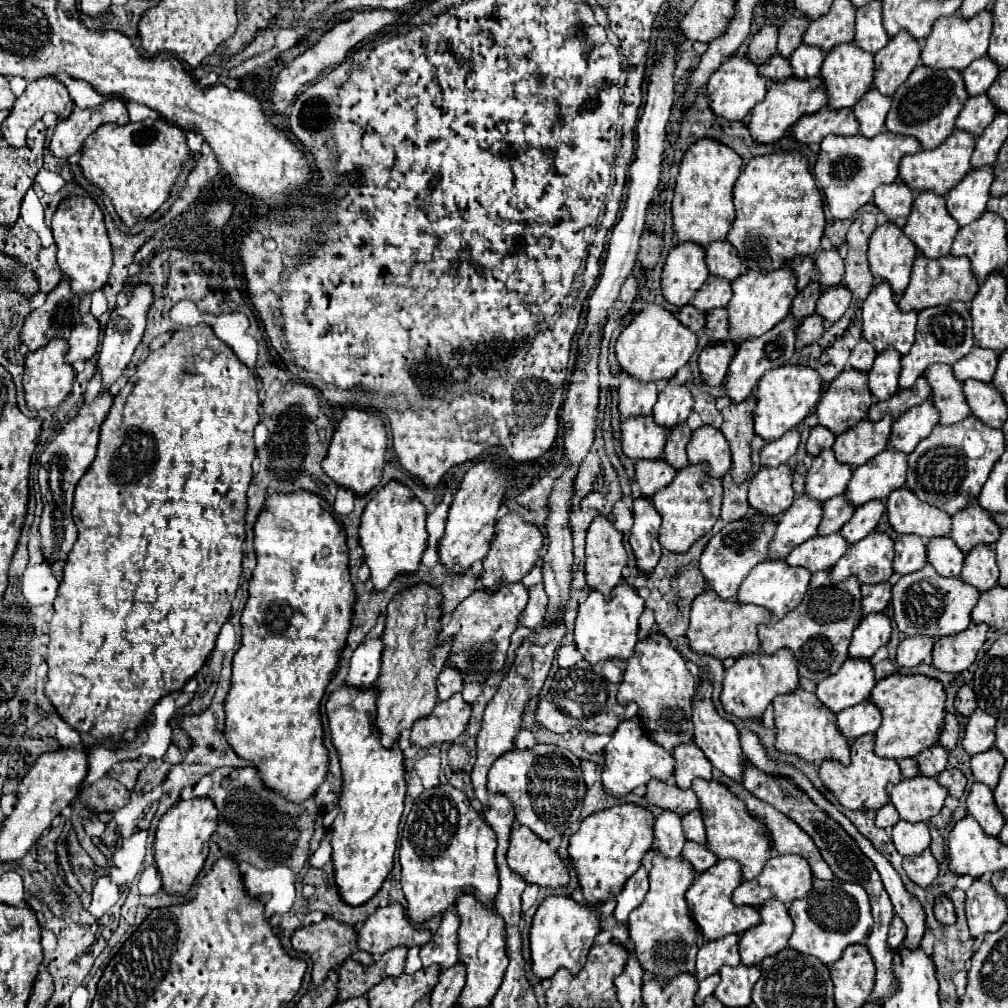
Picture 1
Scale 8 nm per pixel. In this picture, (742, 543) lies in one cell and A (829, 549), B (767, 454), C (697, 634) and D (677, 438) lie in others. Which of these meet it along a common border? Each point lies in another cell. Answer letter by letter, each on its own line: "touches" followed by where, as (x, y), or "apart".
A: apart
B: apart
C: touches (719, 595)
D: apart

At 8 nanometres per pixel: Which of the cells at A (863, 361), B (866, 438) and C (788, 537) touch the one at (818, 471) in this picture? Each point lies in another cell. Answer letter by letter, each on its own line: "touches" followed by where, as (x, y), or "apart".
A: apart
B: touches (840, 460)
C: touches (812, 499)

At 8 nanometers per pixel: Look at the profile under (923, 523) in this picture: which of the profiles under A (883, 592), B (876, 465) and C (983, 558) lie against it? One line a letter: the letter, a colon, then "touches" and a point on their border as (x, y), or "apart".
A: apart
B: touches (894, 491)
C: apart

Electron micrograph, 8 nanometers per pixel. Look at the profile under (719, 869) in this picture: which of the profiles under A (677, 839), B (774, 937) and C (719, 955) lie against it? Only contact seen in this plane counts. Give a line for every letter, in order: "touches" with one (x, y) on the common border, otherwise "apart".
A: apart
B: touches (755, 925)
C: touches (722, 936)

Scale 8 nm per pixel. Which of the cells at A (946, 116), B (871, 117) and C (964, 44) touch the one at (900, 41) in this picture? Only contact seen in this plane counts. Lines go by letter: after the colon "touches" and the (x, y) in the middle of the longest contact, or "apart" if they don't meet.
A: touches (906, 80)
B: touches (881, 92)
C: touches (920, 52)

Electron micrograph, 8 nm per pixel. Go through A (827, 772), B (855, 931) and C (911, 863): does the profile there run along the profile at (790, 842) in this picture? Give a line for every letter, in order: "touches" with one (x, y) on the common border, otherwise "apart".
A: apart
B: touches (824, 879)
C: apart

